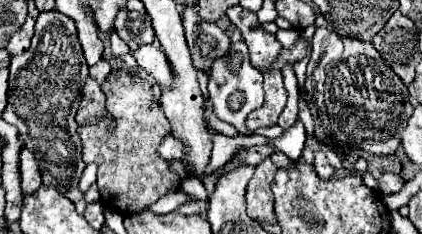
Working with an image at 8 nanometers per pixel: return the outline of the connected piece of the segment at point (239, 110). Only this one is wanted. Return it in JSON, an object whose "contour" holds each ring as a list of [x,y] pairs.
{"contour":[[[234,42],[228,52],[222,58],[216,58],[216,62],[210,66],[210,82],[208,82],[210,100],[214,104],[214,114],[232,124],[240,134],[252,136],[252,132],[246,130],[246,116],[260,108],[264,102],[264,90],[262,90],[262,72],[250,64],[248,48],[244,42]]]}

